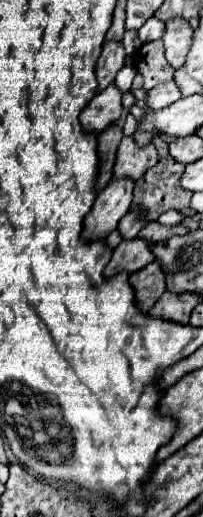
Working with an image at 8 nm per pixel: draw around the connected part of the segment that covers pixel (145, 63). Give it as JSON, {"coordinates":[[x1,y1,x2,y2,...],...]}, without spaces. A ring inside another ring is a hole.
{"coordinates":[[160,40,142,44,136,56,136,70,144,78,144,90,152,90,158,84,170,82,176,72,172,66,168,66,164,58,164,44]]}

